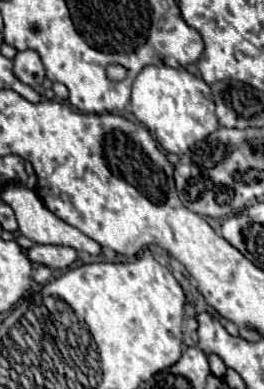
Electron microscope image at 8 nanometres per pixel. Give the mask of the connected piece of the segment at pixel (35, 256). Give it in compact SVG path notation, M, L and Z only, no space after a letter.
M33 244L27 250L27 258L35 264L43 264L51 270L67 270L75 264L77 252L67 246L41 246Z

